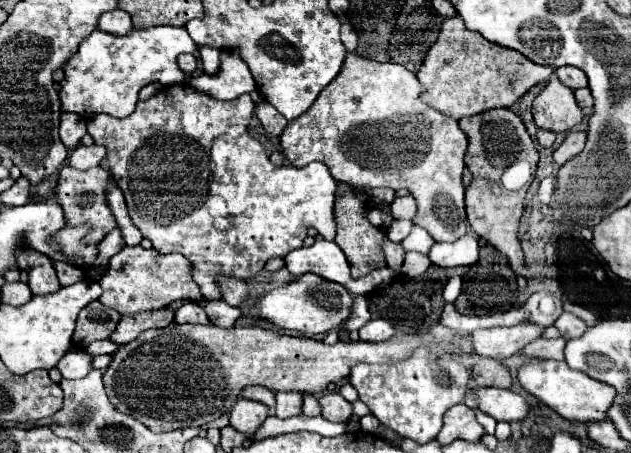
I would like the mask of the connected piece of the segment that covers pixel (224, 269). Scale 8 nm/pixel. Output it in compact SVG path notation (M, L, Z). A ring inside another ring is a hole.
M178 84L178 86L162 88L158 94L154 94L148 100L140 100L134 114L124 118L124 120L100 114L100 116L92 116L86 122L88 124L88 134L94 138L94 142L104 144L108 148L108 156L106 156L108 164L106 166L110 168L112 178L116 180L118 188L122 190L122 194L126 198L132 222L138 226L138 230L142 232L144 238L152 240L154 248L160 254L180 252L180 254L184 254L188 258L188 262L192 266L194 282L198 284L200 294L204 296L204 300L220 300L222 298L220 280L218 280L220 276L228 276L228 278L234 276L234 278L240 278L240 280L250 280L250 278L258 276L258 272L264 268L264 264L270 258L286 256L290 250L300 248L304 238L306 238L308 228L316 228L318 234L322 234L326 240L334 240L334 232L336 232L336 222L334 222L334 198L336 196L334 196L334 192L336 192L338 182L332 178L328 168L324 164L320 164L320 162L312 162L312 164L308 164L304 168L296 168L296 166L278 168L278 166L274 166L270 162L264 146L248 134L248 122L250 122L252 114L254 114L254 102L252 102L252 98L248 94L242 94L236 100L230 100L230 102L222 102L222 100L214 100L210 96L200 94L198 90L194 90L188 84Z

